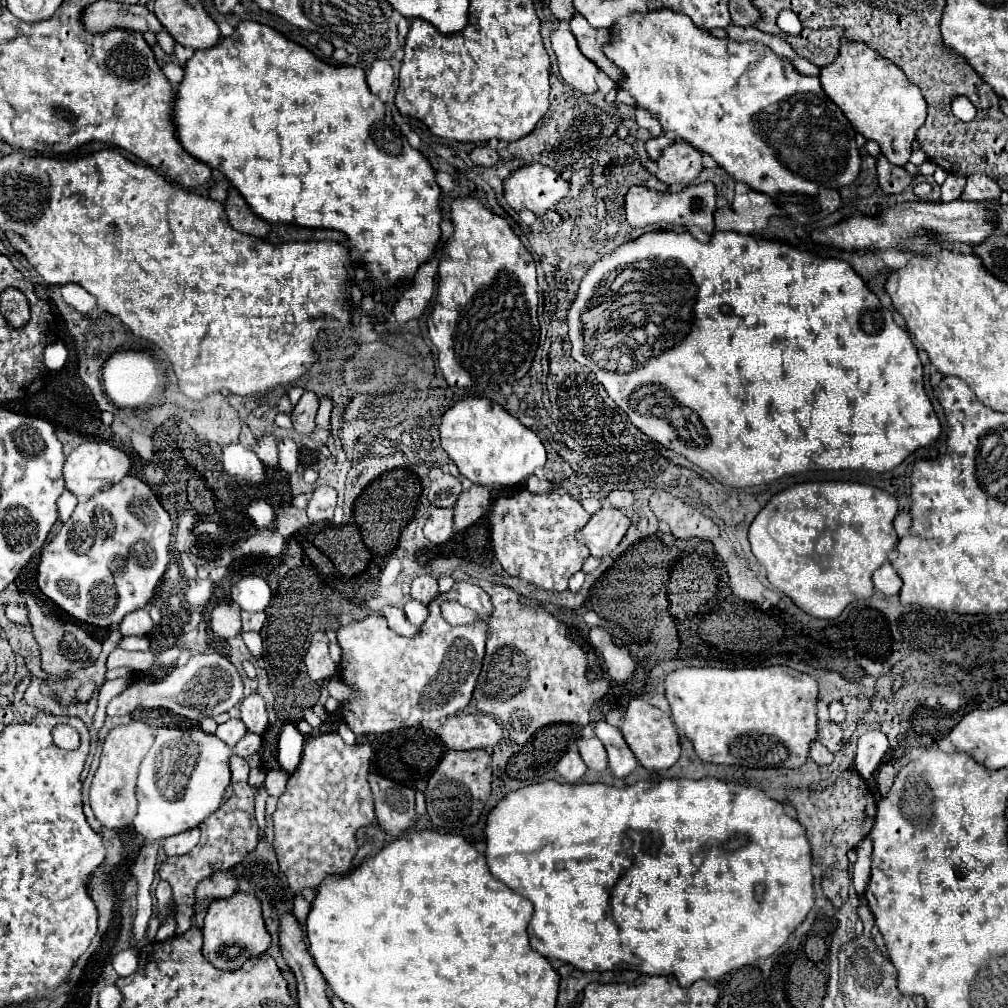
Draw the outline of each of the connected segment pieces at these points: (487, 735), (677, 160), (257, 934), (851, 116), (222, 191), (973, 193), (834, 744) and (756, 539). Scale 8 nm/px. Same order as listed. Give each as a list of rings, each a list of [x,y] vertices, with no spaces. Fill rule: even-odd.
[[[460,712],[442,724],[440,738],[452,750],[484,750],[500,742],[502,728],[492,716]]]
[[[674,142],[672,146],[664,148],[656,164],[658,164],[656,178],[668,186],[672,184],[688,186],[702,172],[700,152],[694,146],[682,142]]]
[[[236,892],[232,898],[218,898],[210,904],[208,914],[204,918],[204,956],[220,970],[240,968],[248,958],[260,956],[268,950],[272,938],[266,930],[262,918],[260,900],[254,894]]]
[[[840,40],[838,58],[820,70],[820,84],[828,98],[844,112],[854,130],[880,144],[882,154],[894,166],[904,166],[912,154],[916,130],[926,120],[926,100],[918,86],[910,84],[896,64],[856,40]]]
[[[226,178],[220,180],[220,182],[214,182],[212,188],[210,188],[210,198],[218,200],[218,202],[224,202],[226,194],[228,194],[228,188],[230,188],[230,182]]]
[[[972,174],[968,176],[968,184],[962,192],[962,200],[968,200],[968,202],[998,200],[1000,194],[1002,194],[1002,188],[994,178],[986,174]]]
[[[820,722],[818,724],[818,742],[822,742],[830,752],[838,752],[842,748],[842,728],[836,722]]]
[[[810,482],[788,488],[758,512],[750,524],[750,544],[758,562],[766,568],[774,588],[794,600],[798,608],[814,618],[838,618],[842,610],[862,598],[872,596],[872,574],[878,570],[888,552],[896,546],[898,536],[892,520],[898,514],[898,500],[880,488],[856,482]]]

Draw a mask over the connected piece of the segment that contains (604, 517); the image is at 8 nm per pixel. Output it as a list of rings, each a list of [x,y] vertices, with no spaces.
[[[600,510],[582,530],[578,530],[578,540],[588,546],[592,556],[602,558],[620,544],[628,526],[630,520],[624,514],[616,514],[614,510]]]

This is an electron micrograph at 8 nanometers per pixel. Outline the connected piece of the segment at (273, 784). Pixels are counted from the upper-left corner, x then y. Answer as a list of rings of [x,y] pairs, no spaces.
[[[270,770],[267,772],[263,788],[267,790],[269,795],[278,799],[284,792],[289,778],[290,774],[284,770]]]

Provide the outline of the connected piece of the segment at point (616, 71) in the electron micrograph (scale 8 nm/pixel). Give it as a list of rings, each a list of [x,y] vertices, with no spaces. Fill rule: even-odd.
[[[576,14],[576,16],[570,20],[570,30],[572,30],[572,34],[576,36],[582,54],[584,54],[588,60],[592,60],[602,72],[606,72],[616,84],[620,84],[620,82],[624,80],[622,70],[620,70],[614,62],[610,62],[610,60],[606,58],[604,50],[602,50],[602,48],[610,42],[610,32],[606,32],[606,30],[602,30],[602,28],[592,28],[592,26],[588,24],[588,20],[582,18],[582,14]]]

